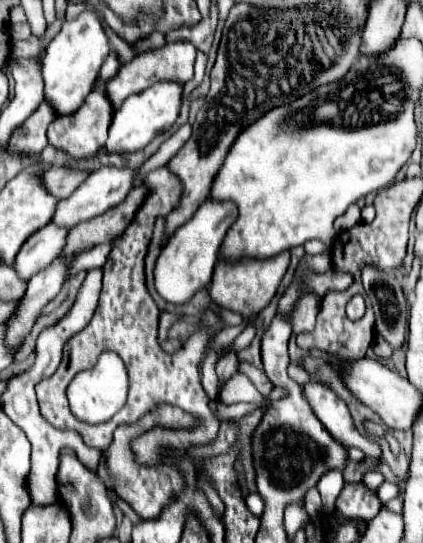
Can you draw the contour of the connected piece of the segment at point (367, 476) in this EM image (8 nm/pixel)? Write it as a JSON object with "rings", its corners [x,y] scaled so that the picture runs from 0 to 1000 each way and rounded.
{"rings":[[[872,866],[872,869],[858,873],[853,891],[858,891],[863,899],[872,899],[872,902],[887,902],[905,884],[910,884],[910,880],[905,880],[905,873],[901,873],[896,866]]]}

